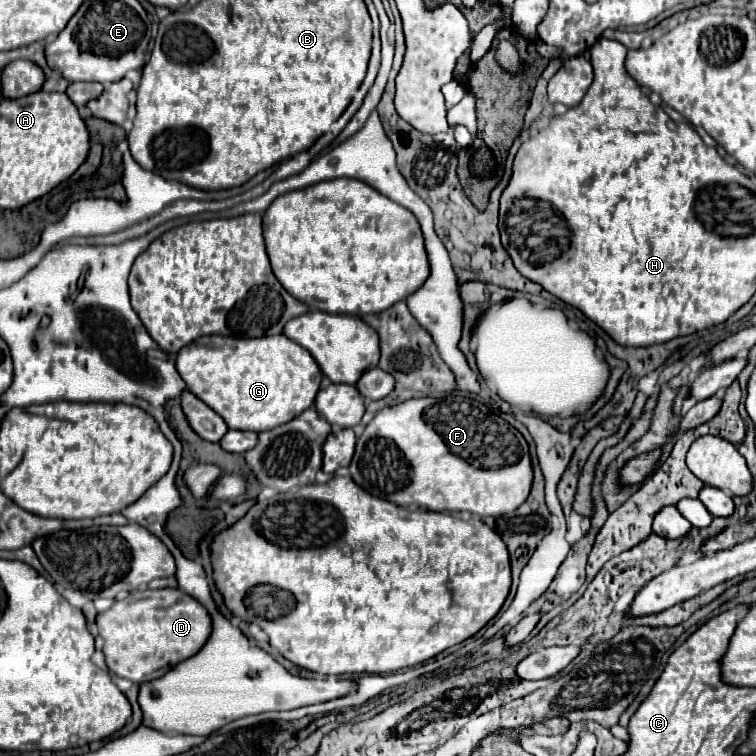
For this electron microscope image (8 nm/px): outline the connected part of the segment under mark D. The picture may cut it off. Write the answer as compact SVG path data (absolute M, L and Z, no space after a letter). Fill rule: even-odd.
M179 588L133 592L97 616L99 634L105 640L103 654L109 670L135 684L151 682L167 674L177 662L195 656L211 636L209 610Z

